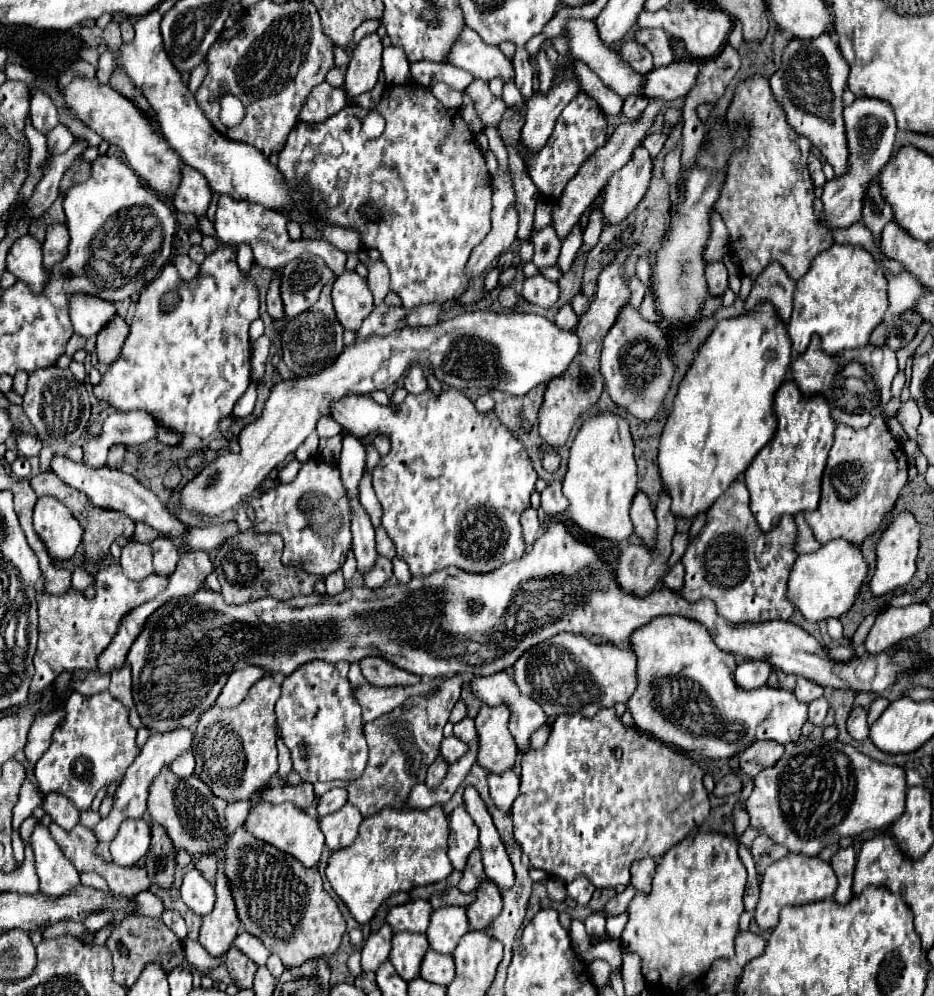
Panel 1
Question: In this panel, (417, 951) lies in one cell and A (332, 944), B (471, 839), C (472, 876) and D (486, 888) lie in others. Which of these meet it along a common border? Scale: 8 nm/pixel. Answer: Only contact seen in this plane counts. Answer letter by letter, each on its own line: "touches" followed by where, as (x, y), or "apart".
A: apart
B: apart
C: apart
D: apart

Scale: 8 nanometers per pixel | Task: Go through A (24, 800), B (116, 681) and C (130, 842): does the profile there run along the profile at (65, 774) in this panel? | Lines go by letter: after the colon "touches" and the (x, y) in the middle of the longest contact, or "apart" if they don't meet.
A: touches (40, 788)
B: touches (118, 700)
C: apart

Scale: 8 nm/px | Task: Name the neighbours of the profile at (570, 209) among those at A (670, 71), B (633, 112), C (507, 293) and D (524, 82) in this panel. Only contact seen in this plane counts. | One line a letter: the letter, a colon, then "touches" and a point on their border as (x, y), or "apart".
A: touches (657, 98)
B: touches (641, 113)
C: apart
D: apart

